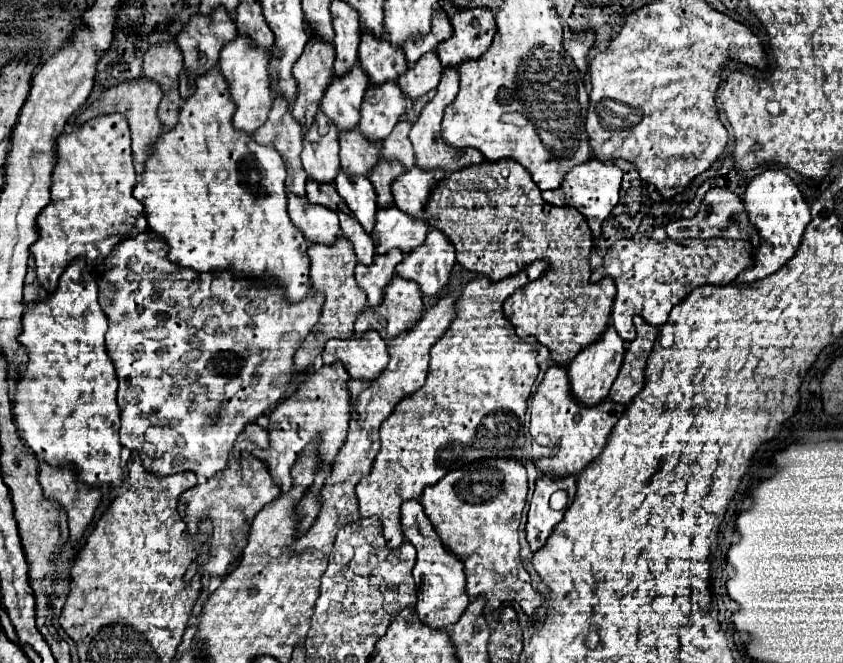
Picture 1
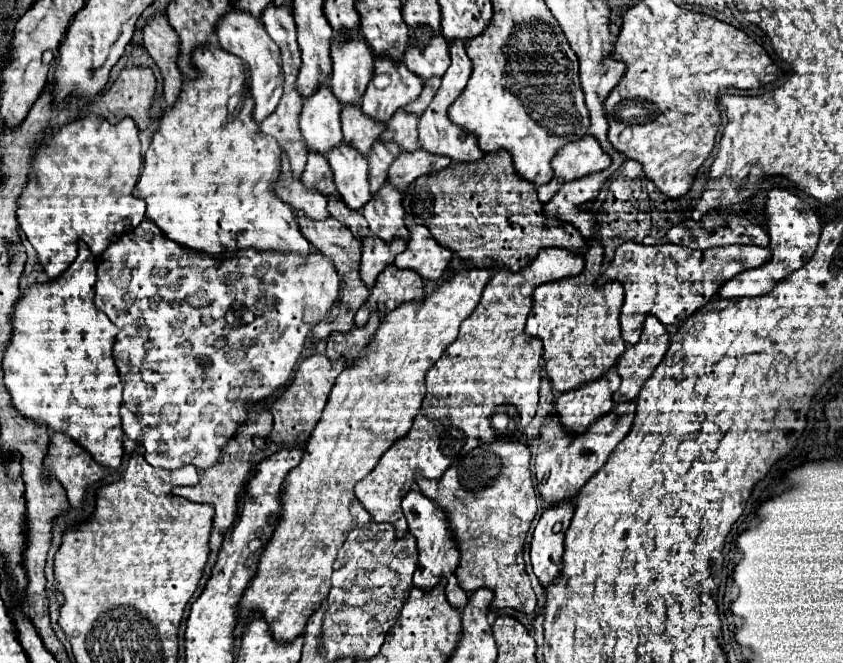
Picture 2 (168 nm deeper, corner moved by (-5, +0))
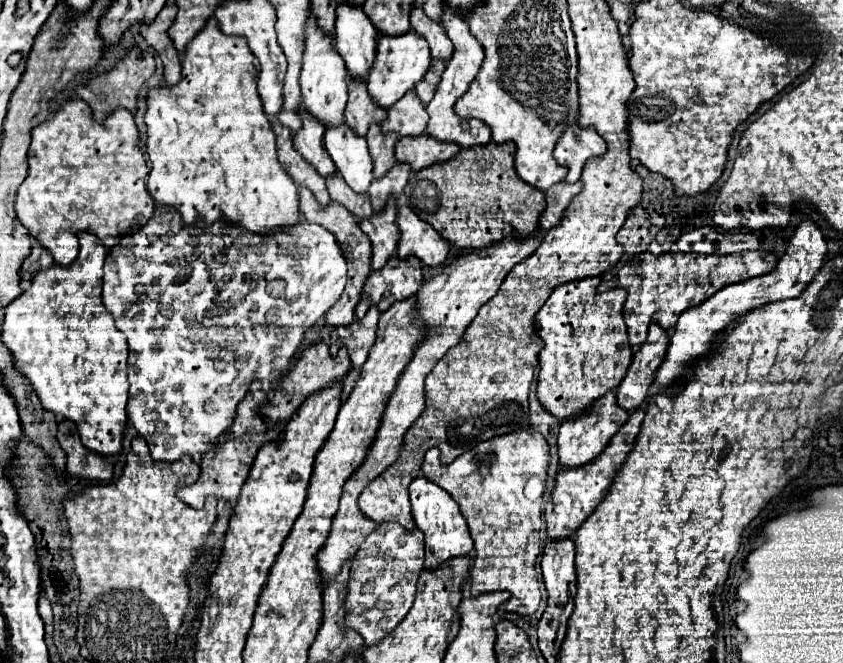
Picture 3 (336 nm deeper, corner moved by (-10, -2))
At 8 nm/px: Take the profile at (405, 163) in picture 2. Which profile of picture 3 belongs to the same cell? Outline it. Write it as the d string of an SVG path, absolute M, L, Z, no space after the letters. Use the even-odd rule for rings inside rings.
M401 137L395 147L399 163L409 163L413 171L419 171L433 163L443 163L459 153L459 145L449 141L435 141L433 137Z

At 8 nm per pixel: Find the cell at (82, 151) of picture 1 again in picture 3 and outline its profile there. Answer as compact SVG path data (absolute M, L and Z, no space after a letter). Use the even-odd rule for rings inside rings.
M79 97L65 103L51 119L43 121L33 129L33 139L29 147L29 175L19 187L15 211L19 221L25 225L31 237L51 251L57 265L71 265L79 251L79 241L75 237L77 231L93 233L95 237L103 239L103 245L111 249L119 245L121 237L127 233L135 233L143 227L153 213L153 201L147 193L145 177L149 175L147 161L139 147L139 133L133 121L131 111L115 109L105 123L97 123L91 117L91 109Z

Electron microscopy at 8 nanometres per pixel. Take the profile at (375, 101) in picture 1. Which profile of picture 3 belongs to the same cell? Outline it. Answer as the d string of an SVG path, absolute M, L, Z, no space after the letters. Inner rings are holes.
M413 29L403 33L403 37L379 37L377 39L377 53L371 67L371 73L367 77L367 89L373 101L381 107L391 107L395 101L399 101L409 89L413 89L423 75L427 73L427 65L431 61L429 45L419 37Z

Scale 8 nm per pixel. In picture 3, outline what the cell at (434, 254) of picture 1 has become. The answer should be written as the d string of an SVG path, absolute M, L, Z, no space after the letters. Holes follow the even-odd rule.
M407 205L397 209L397 225L399 225L399 245L397 257L405 259L407 255L415 255L429 267L437 267L445 263L449 253L449 241L443 239L427 221L419 219Z

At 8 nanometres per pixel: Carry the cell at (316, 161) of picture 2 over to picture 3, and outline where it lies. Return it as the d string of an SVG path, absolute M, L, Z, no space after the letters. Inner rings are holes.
M299 109L299 115L303 117L303 125L299 129L299 133L293 137L295 149L323 175L329 177L335 173L335 165L329 157L329 153L323 149L323 125L319 125L319 121L311 121L311 117L307 117L307 113L303 113L303 109Z

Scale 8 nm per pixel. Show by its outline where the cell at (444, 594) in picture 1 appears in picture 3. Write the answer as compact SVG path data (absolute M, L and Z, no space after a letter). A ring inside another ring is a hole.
M417 477L409 485L409 497L417 529L425 533L425 569L435 569L453 557L469 555L473 551L469 527L459 511L459 505L449 497L447 491L443 491L425 477Z

